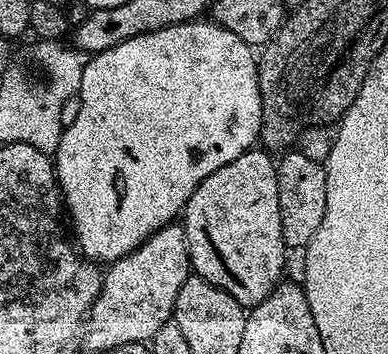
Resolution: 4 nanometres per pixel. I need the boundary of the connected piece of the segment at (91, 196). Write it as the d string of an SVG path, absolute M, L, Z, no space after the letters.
M210 20L183 22L179 26L170 26L164 30L158 30L157 32L149 32L148 34L142 34L141 36L133 36L133 40L125 40L125 44L117 44L105 52L88 57L87 67L85 68L85 76L81 76L81 84L79 85L79 92L77 95L77 103L78 102L79 107L75 110L75 119L73 119L72 122L70 119L70 121L64 125L63 135L59 141L59 146L55 149L55 153L53 155L53 161L55 163L55 181L59 183L61 201L65 207L66 213L69 215L69 222L71 214L71 222L75 225L75 234L73 230L73 238L77 243L77 249L84 258L96 264L110 264L116 262L119 258L124 258L126 254L137 249L138 246L140 246L141 243L150 236L150 234L157 233L157 231L159 231L163 226L172 225L172 223L174 223L176 219L182 215L183 208L187 205L189 196L193 196L193 192L201 184L201 180L205 180L209 176L213 176L213 172L217 172L217 168L225 168L225 164L229 164L229 160L237 160L237 156L241 156L245 151L252 149L252 147L256 145L255 137L258 136L259 130L261 134L261 131L265 126L263 120L263 100L261 98L261 92L259 91L259 68L257 65L257 58L253 53L252 47L247 46L237 36L233 36L233 32L229 32L225 28L216 26L215 23Z

